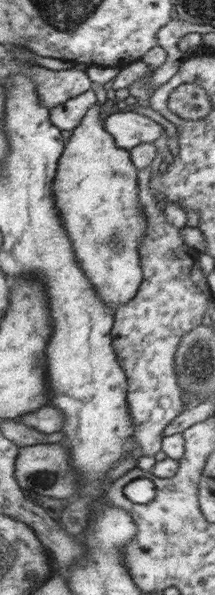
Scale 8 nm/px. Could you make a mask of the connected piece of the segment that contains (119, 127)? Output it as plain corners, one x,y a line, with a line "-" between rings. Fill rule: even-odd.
120,111
104,120
104,129
118,148
129,151
140,144
153,144
163,128
147,116

